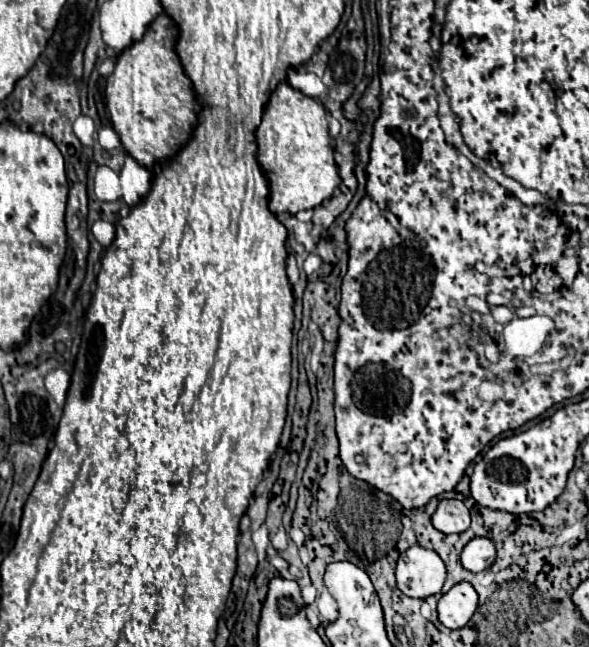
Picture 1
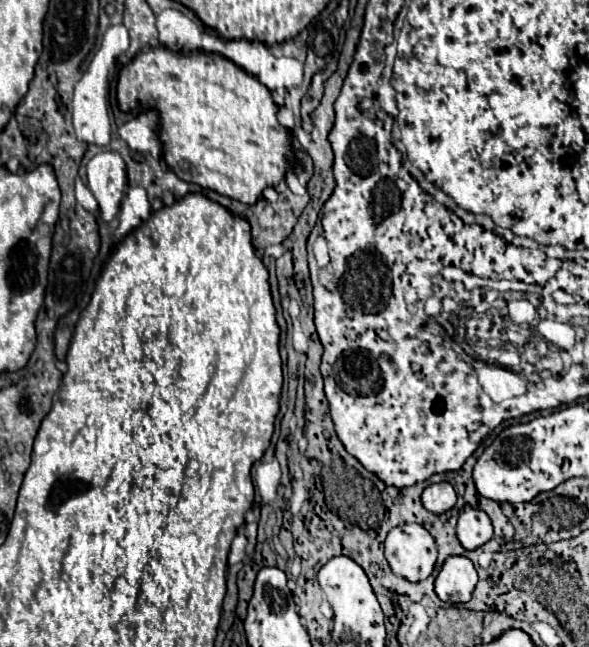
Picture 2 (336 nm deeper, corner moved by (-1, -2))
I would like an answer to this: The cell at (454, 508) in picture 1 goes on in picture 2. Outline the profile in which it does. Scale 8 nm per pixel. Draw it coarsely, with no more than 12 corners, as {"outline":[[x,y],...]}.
{"outline":[[449,483],[429,485],[423,507],[431,513],[447,513],[457,503]]}

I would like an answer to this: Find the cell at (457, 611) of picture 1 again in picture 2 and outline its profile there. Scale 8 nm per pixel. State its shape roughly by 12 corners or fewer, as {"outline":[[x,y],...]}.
{"outline":[[449,557],[435,593],[449,605],[467,603],[477,571],[467,557]]}

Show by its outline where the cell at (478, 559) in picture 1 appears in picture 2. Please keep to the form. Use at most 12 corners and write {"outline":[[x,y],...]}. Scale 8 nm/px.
{"outline":[[481,509],[463,511],[457,537],[467,551],[493,537]]}

